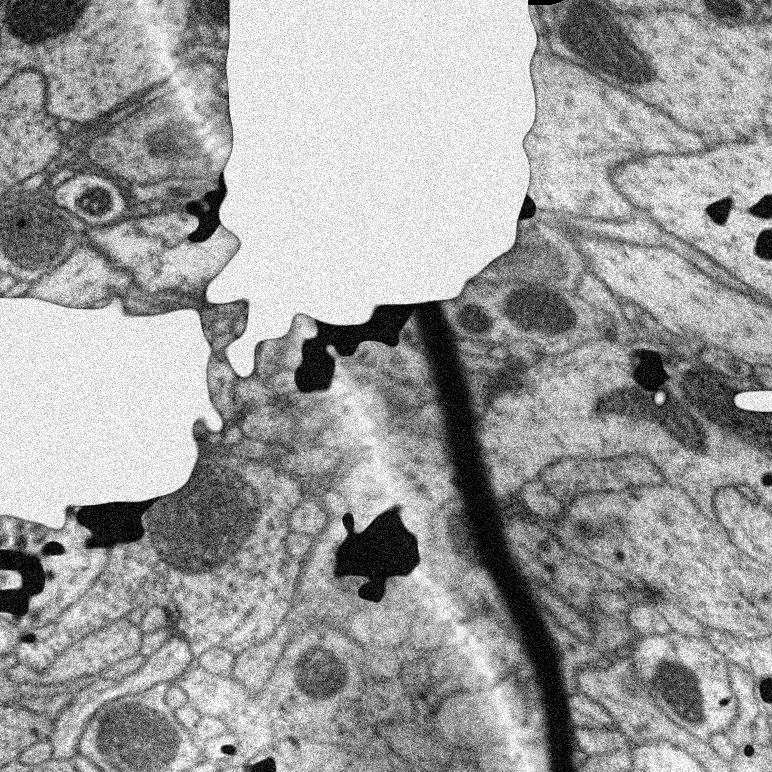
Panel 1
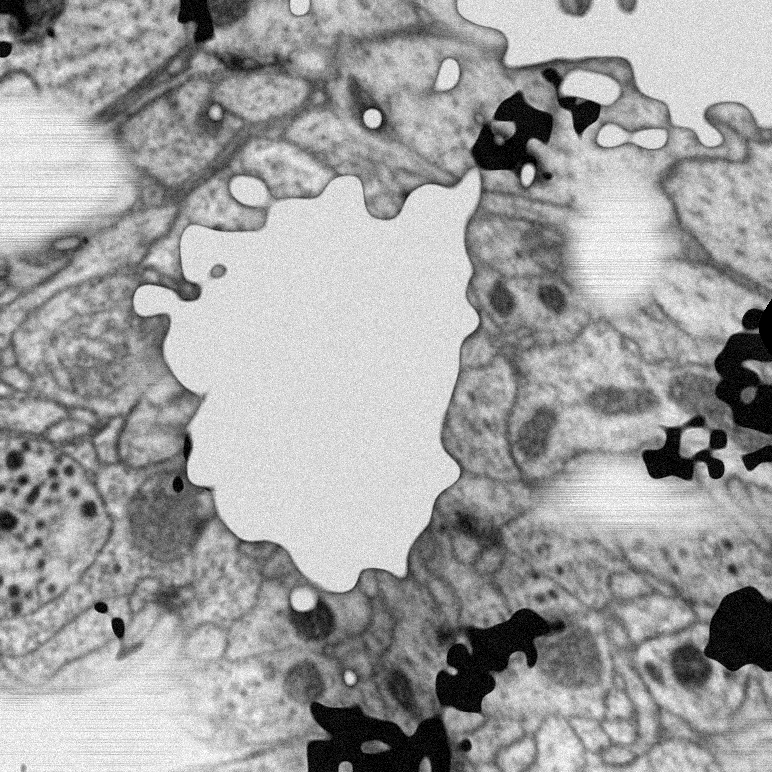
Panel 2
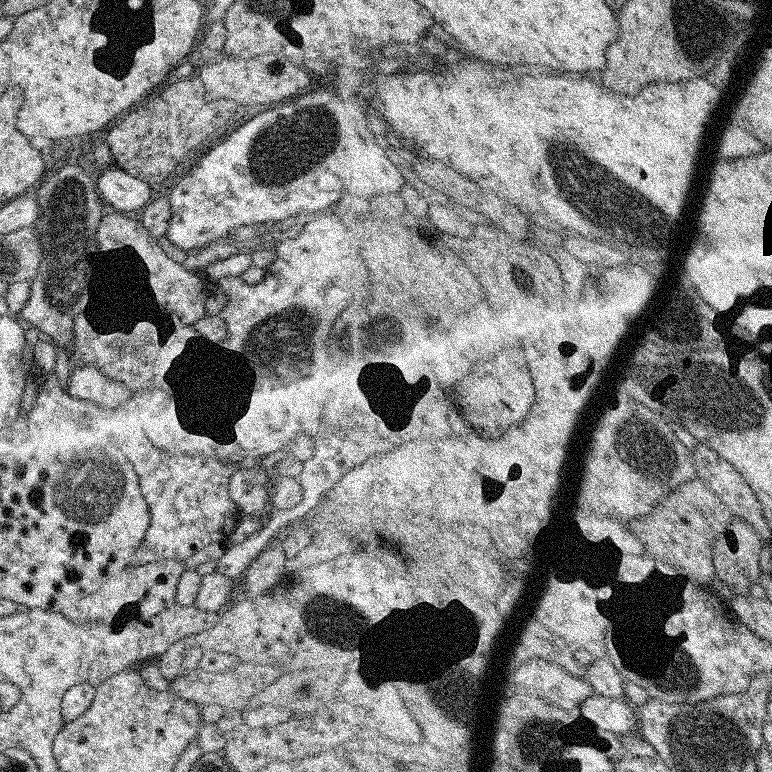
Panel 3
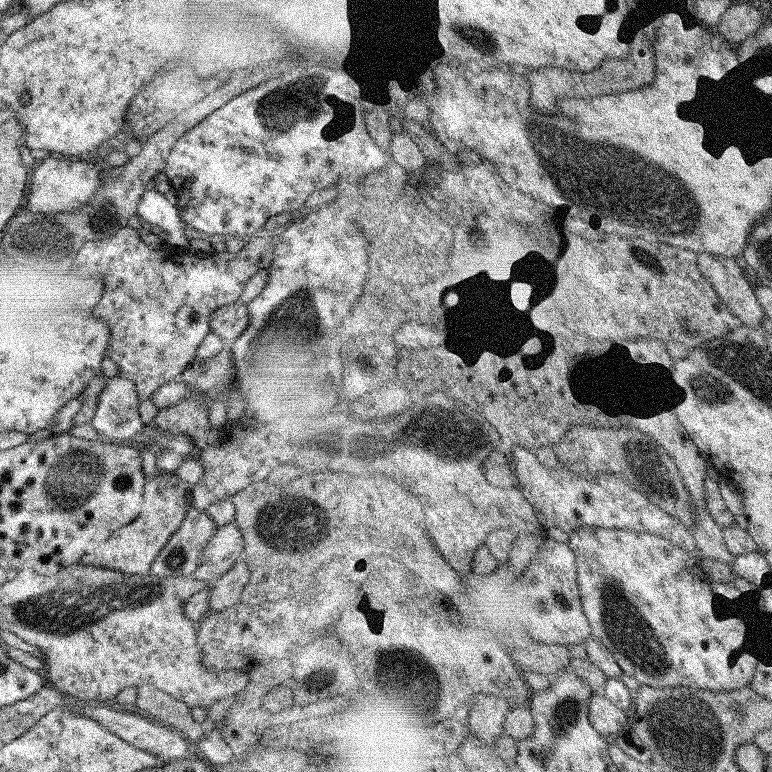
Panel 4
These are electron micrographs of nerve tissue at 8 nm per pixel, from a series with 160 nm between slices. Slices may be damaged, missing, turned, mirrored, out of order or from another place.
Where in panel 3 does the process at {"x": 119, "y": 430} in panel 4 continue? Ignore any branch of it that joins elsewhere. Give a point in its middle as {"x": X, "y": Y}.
{"x": 54, "y": 414}

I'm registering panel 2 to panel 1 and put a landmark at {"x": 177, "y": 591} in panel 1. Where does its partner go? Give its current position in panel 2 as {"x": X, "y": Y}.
{"x": 160, "y": 587}

